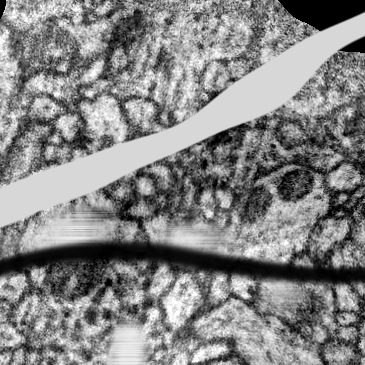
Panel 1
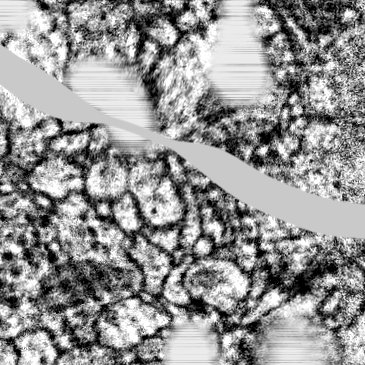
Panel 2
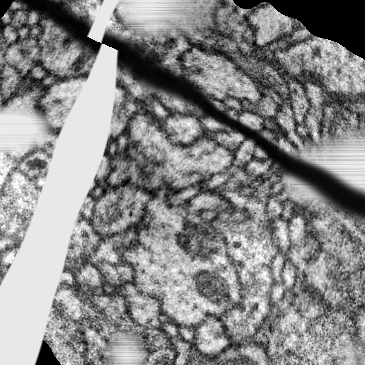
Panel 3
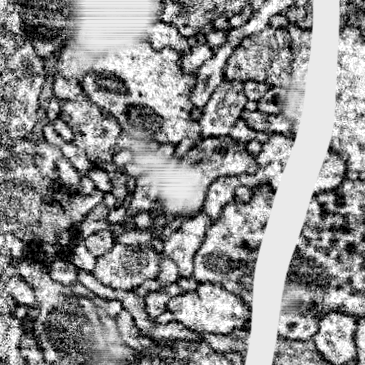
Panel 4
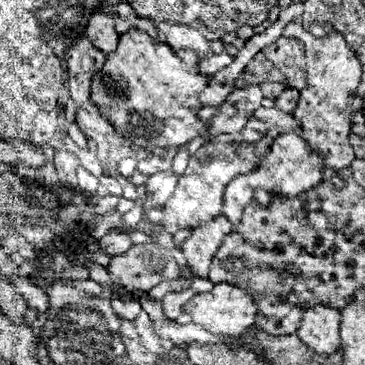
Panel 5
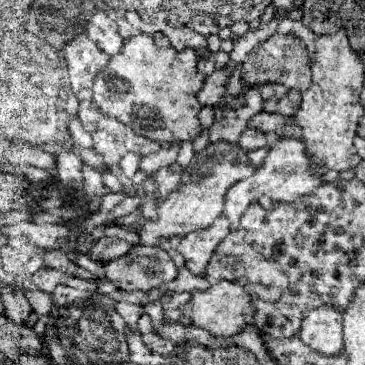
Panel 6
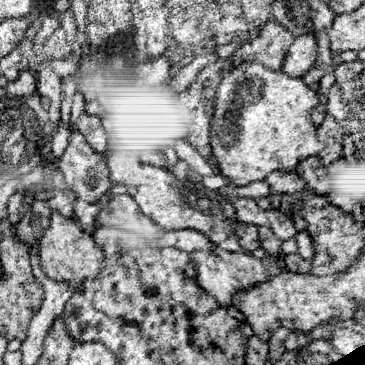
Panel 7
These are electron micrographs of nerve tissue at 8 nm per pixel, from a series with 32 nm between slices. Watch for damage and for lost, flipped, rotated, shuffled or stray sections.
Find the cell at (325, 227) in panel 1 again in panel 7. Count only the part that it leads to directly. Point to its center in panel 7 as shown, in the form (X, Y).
(330, 132)

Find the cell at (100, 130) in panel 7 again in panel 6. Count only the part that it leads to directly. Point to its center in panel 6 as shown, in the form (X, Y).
(107, 249)

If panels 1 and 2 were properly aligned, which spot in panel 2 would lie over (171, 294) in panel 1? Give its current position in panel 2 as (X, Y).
(59, 189)

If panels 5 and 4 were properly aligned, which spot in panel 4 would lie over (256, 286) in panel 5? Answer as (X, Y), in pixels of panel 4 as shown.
(241, 284)

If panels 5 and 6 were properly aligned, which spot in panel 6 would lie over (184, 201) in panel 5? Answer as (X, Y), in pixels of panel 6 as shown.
(183, 202)

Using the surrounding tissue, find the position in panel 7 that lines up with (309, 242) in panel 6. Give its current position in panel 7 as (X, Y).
(168, 318)

